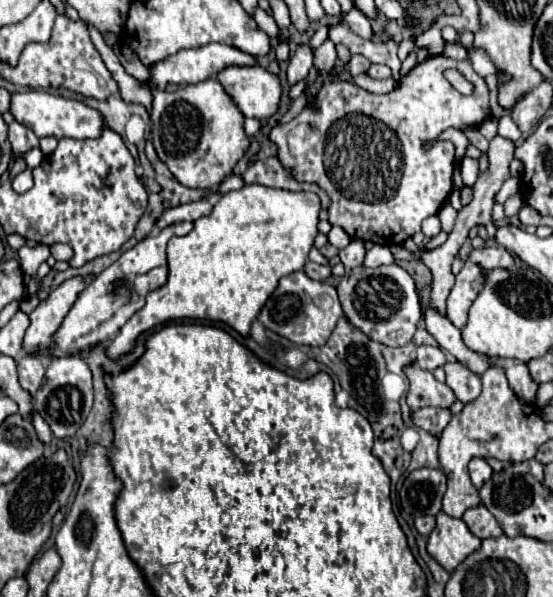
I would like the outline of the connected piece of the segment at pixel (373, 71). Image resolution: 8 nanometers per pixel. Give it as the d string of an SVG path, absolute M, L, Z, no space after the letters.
M371 64L367 74L375 79L389 79L392 77L392 71L386 65Z

